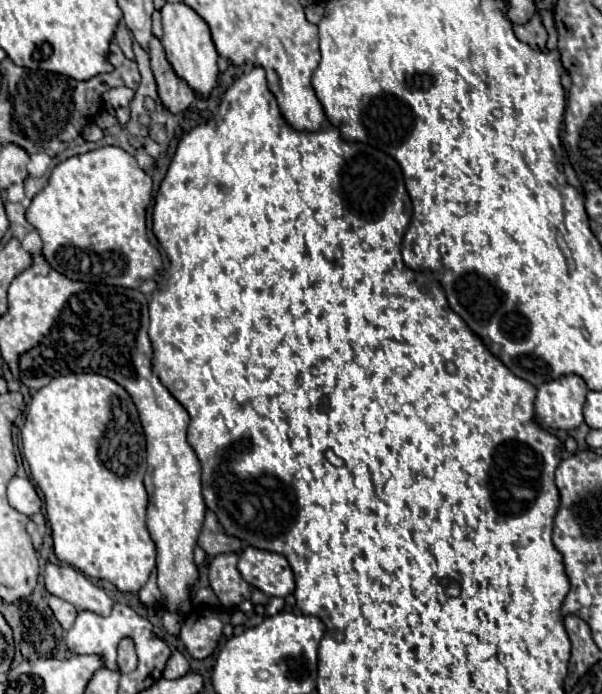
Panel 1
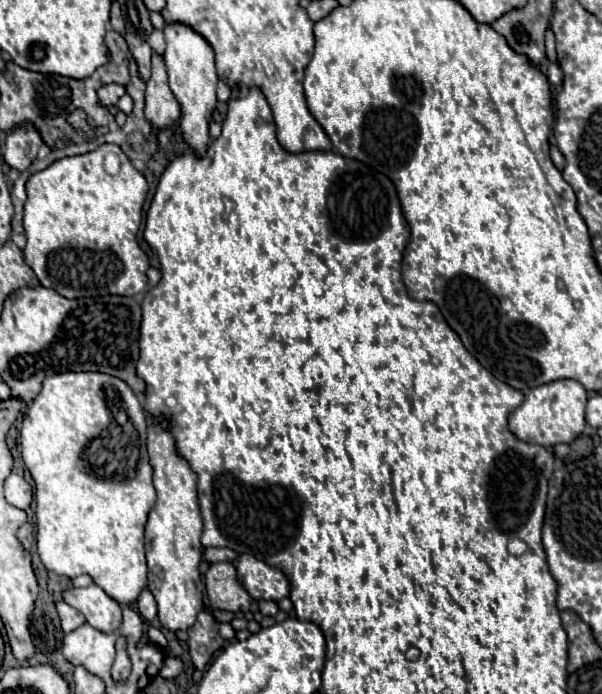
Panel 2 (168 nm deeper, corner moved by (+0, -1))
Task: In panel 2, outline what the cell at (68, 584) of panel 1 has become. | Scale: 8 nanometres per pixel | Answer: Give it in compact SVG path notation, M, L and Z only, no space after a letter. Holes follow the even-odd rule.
M100 586L70 588L64 592L64 602L86 616L86 622L104 634L112 634L122 624L122 608Z

